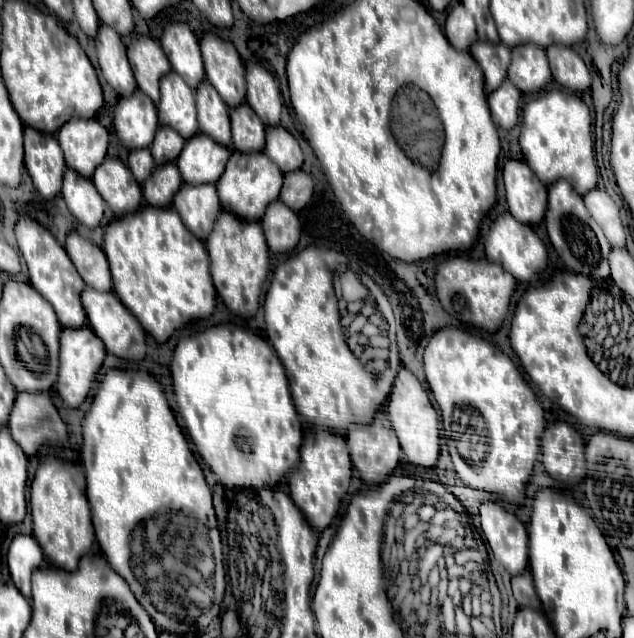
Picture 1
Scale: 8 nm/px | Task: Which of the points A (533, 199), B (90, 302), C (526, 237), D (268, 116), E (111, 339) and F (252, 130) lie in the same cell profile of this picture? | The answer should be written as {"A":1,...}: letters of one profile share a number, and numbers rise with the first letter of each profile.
{"A":1,"B":2,"C":3,"D":4,"E":2,"F":5}

